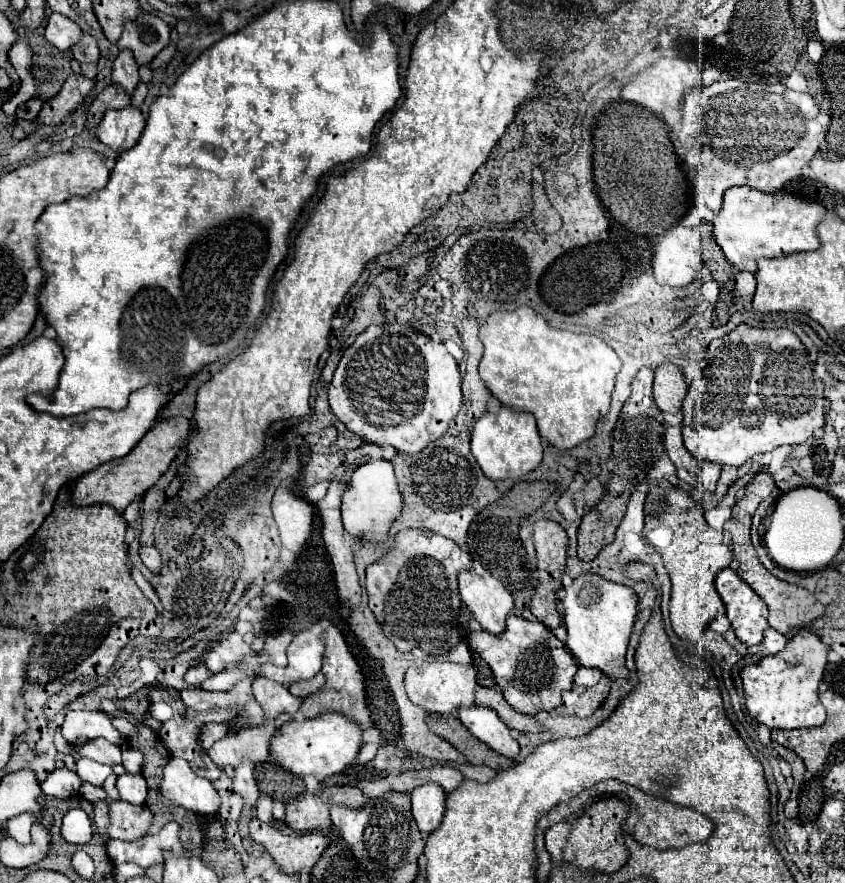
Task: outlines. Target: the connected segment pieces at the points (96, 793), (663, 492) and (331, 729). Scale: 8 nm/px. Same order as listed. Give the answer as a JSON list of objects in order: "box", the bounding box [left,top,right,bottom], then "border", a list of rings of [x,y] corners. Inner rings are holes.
[{"box":[80,783,110,803],"border":[[[84,783],[82,785],[82,789],[80,789],[80,793],[90,801],[90,803],[98,803],[98,801],[110,801],[108,799],[108,795],[104,793],[104,789],[102,787],[94,787],[94,785],[88,785],[88,783]]]},{"box":[646,487,732,643],"border":[[[650,487],[648,495],[646,495],[646,533],[650,533],[652,543],[656,543],[656,551],[662,555],[664,559],[664,567],[670,575],[672,581],[672,599],[670,599],[670,621],[674,631],[678,633],[678,637],[696,643],[696,639],[700,639],[704,627],[724,615],[724,603],[714,587],[714,579],[716,575],[726,569],[732,563],[732,553],[728,549],[728,545],[724,545],[722,541],[722,531],[716,531],[708,525],[708,521],[704,519],[704,509],[690,497],[688,491],[678,489],[678,487]]]},{"box":[270,711,362,781],"border":[[[326,711],[314,719],[292,719],[278,729],[278,737],[274,735],[270,741],[270,757],[272,761],[284,765],[288,771],[296,775],[316,775],[320,781],[342,773],[348,765],[352,765],[362,747],[362,729],[348,715],[338,711]]]}]

